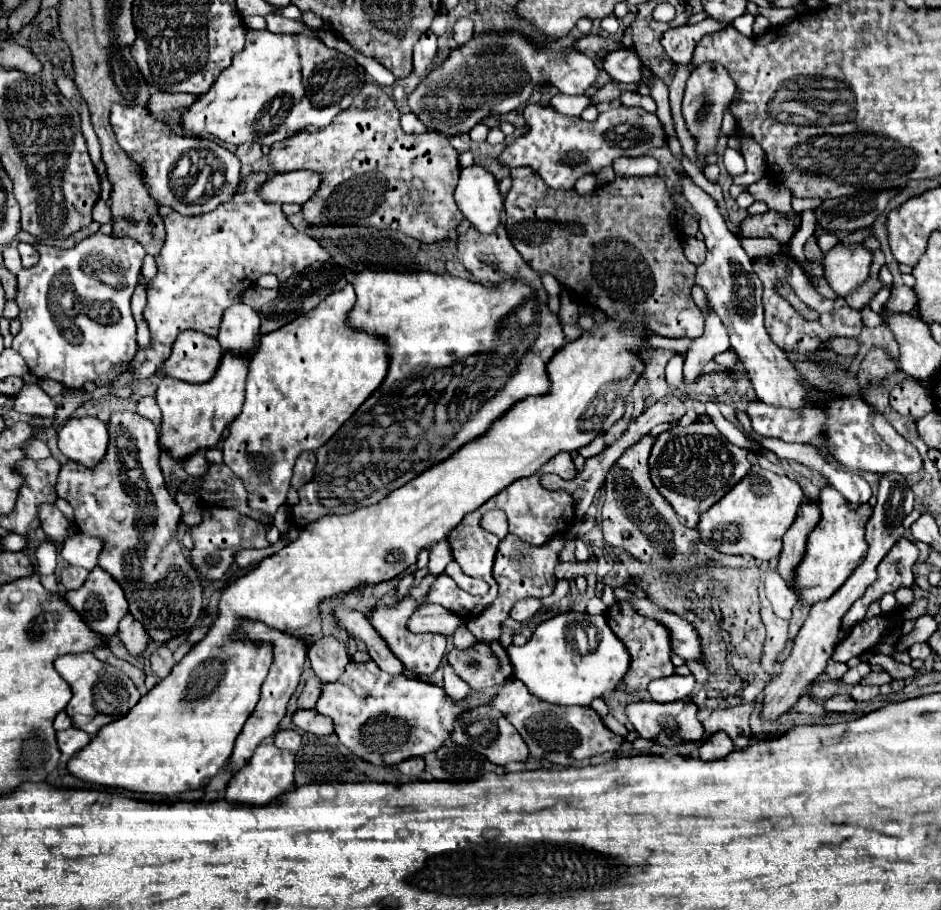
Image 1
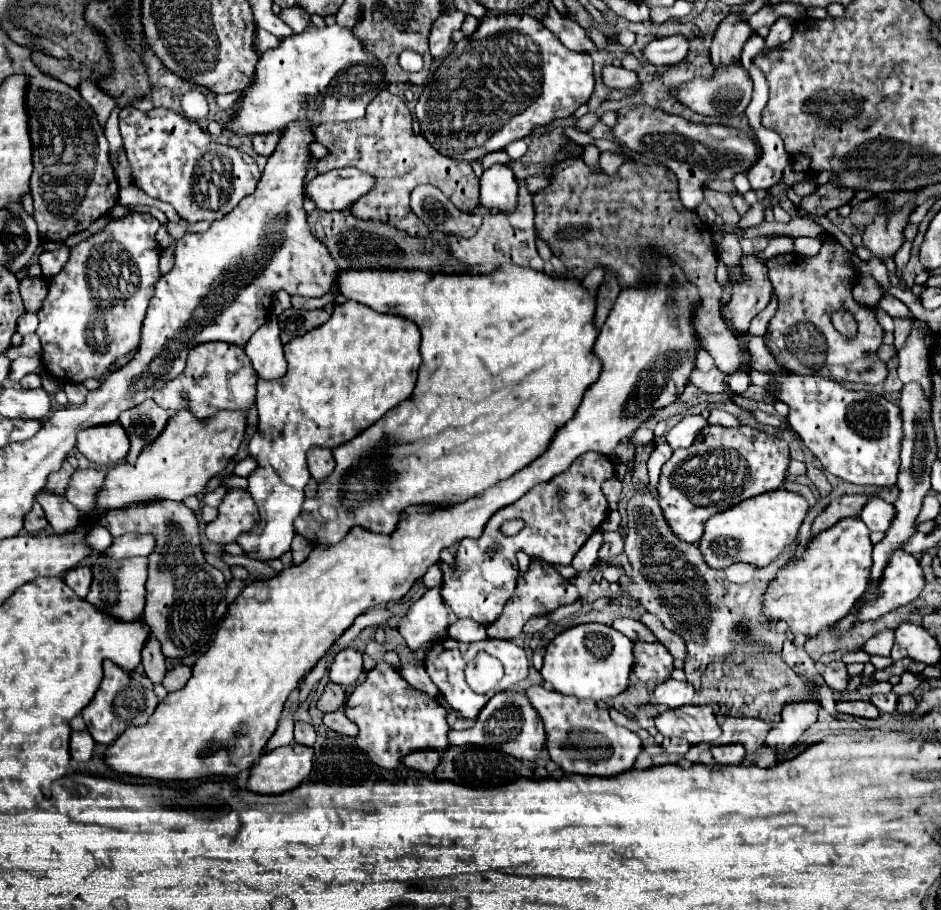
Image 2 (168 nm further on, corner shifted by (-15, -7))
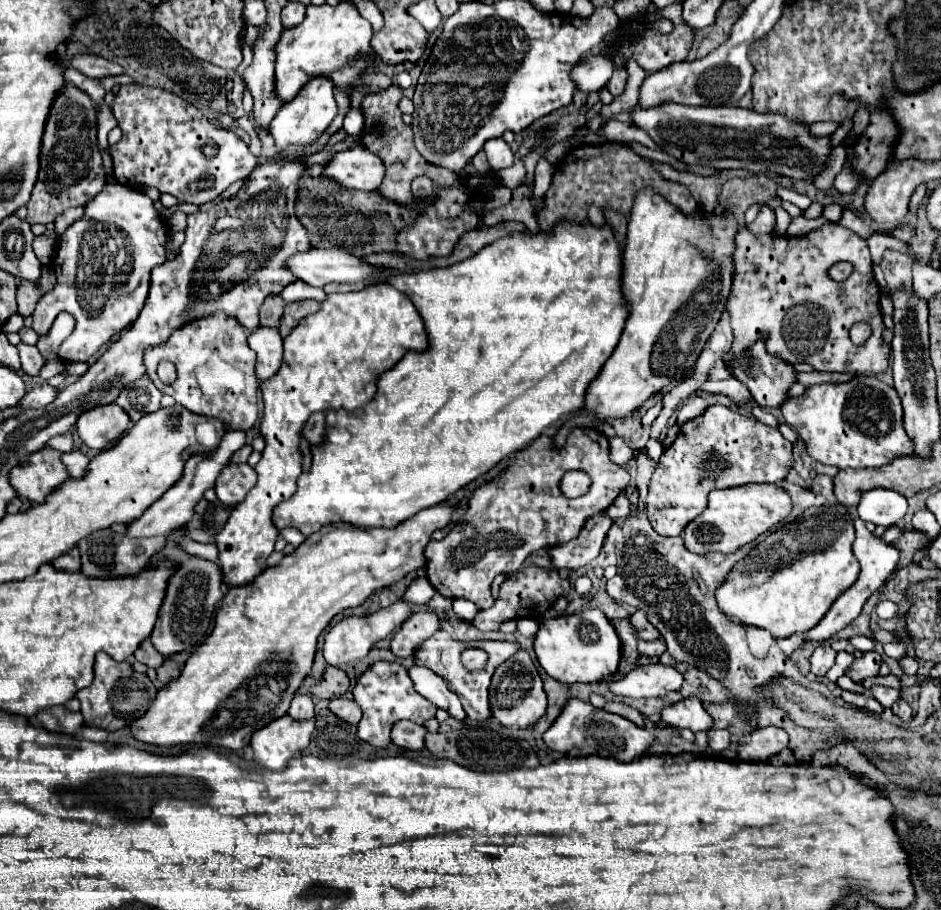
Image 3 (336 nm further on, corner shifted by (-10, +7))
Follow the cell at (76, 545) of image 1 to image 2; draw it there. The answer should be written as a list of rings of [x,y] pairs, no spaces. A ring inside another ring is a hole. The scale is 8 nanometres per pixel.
[[[123,534],[115,538],[113,546],[105,552],[111,558],[131,558],[131,556],[149,556],[155,548],[153,534]]]

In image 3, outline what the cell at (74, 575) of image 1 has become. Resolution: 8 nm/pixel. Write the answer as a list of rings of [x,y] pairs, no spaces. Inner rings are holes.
[[[74,548],[68,554],[62,554],[60,558],[56,558],[52,562],[52,566],[56,570],[62,570],[62,572],[80,572],[80,554],[78,554],[78,548]]]

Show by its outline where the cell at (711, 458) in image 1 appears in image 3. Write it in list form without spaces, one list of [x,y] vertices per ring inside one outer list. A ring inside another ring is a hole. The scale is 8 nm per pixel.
[[[716,404],[708,406],[704,414],[698,418],[688,420],[682,428],[678,438],[672,446],[664,450],[664,454],[658,460],[658,466],[652,474],[650,486],[648,486],[648,498],[646,498],[646,510],[648,520],[654,526],[654,530],[662,536],[680,536],[688,522],[692,522],[702,510],[706,508],[706,496],[714,488],[734,488],[750,482],[780,482],[786,478],[788,470],[792,468],[792,444],[772,426],[762,424],[760,420],[752,416],[742,416],[734,412],[728,406]]]

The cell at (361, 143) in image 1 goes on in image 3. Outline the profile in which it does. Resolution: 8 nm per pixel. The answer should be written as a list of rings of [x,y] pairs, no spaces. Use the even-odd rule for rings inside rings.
[[[390,86],[380,92],[366,94],[362,98],[362,102],[360,102],[360,110],[364,114],[362,136],[372,138],[372,144],[362,144],[362,146],[366,146],[370,152],[374,152],[386,166],[386,176],[382,180],[382,186],[378,188],[382,198],[386,198],[398,206],[414,206],[410,182],[416,176],[428,176],[436,182],[436,186],[450,188],[450,186],[458,186],[458,174],[454,174],[454,170],[442,170],[442,166],[430,166],[430,162],[426,162],[422,158],[422,154],[418,154],[418,150],[414,146],[414,132],[400,118],[402,116],[402,112],[398,108],[400,98],[402,98],[402,90],[398,86]]]

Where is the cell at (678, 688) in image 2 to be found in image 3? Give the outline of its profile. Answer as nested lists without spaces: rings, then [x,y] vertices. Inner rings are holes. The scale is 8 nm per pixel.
[[[638,664],[622,680],[612,682],[610,690],[630,698],[664,698],[672,690],[680,690],[682,674],[666,664]]]

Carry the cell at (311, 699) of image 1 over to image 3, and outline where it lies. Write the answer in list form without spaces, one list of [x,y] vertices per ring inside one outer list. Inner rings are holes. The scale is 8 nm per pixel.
[[[328,666],[324,670],[324,676],[322,680],[312,688],[312,694],[316,694],[318,698],[338,698],[342,696],[350,686],[350,680],[346,676],[344,670],[340,668],[334,668],[334,666]]]

